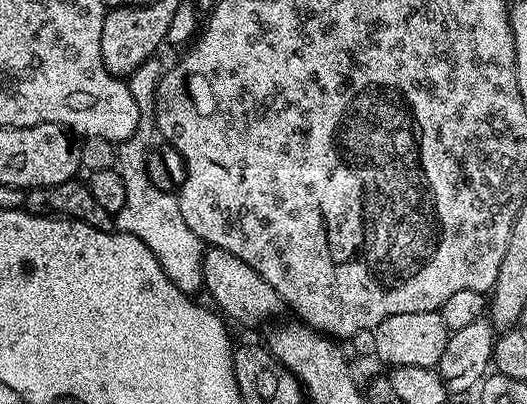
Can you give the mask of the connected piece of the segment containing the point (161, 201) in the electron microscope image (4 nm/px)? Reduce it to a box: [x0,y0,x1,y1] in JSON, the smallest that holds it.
[115,56,207,296]

